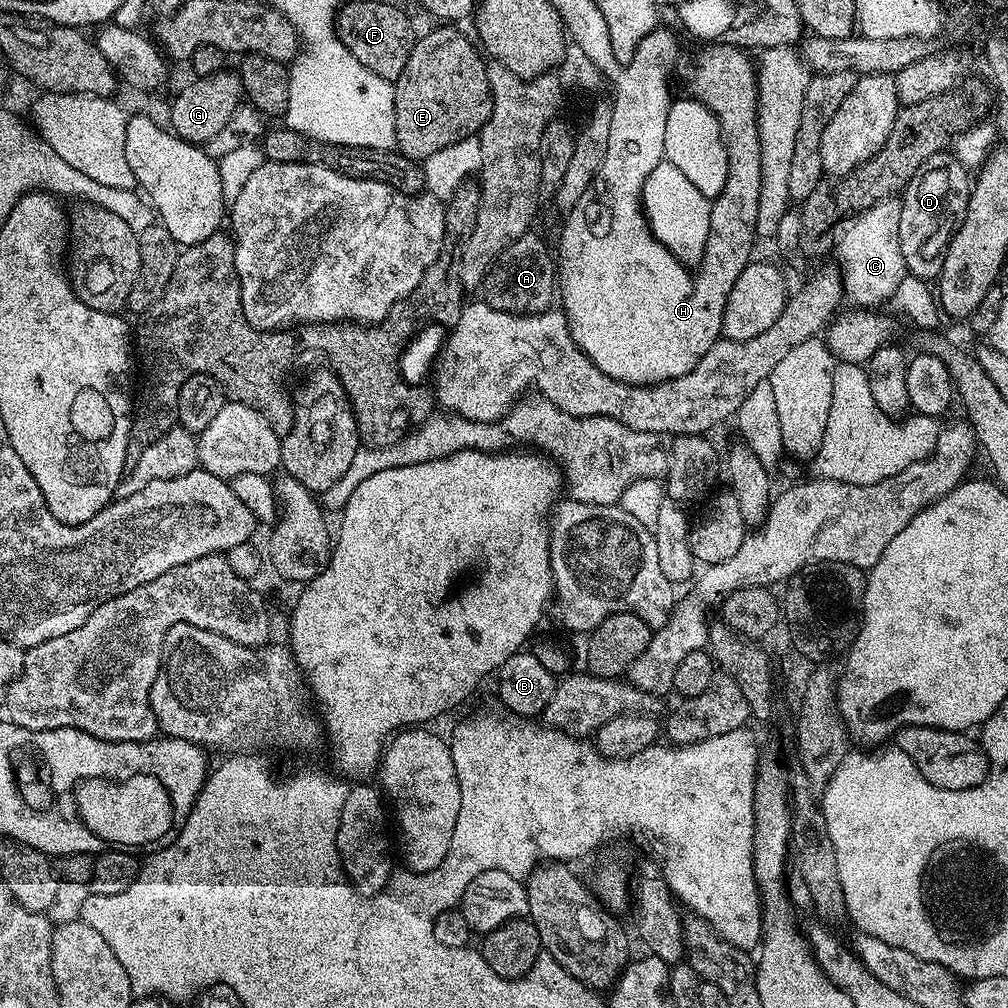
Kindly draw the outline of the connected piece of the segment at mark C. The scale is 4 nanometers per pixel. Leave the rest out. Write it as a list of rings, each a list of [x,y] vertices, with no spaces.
[[[883,200],[867,208],[844,229],[838,241],[838,253],[844,259],[843,299],[860,310],[872,310],[875,304],[891,301],[906,275],[902,246],[898,242],[900,200]]]

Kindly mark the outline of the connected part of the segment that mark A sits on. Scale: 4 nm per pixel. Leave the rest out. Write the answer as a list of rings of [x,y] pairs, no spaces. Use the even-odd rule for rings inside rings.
[[[529,230],[500,253],[499,263],[488,273],[482,288],[488,291],[486,303],[494,306],[494,310],[513,312],[515,316],[549,311],[553,307],[552,296],[554,300],[558,292],[557,257],[536,230]]]

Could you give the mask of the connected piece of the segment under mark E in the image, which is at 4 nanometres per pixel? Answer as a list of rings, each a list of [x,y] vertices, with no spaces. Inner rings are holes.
[[[436,27],[440,28],[417,39],[406,70],[394,82],[396,148],[399,155],[417,162],[454,142],[476,136],[492,113],[492,83],[481,49],[471,35],[463,36],[456,29],[459,27]]]

